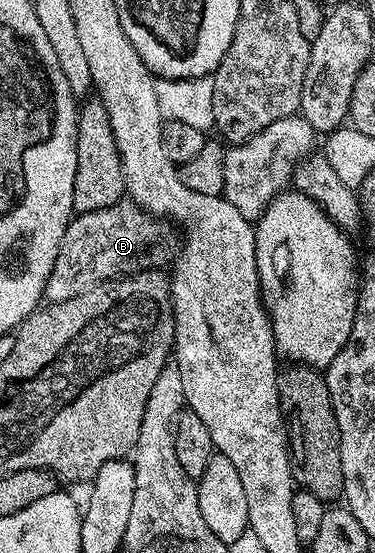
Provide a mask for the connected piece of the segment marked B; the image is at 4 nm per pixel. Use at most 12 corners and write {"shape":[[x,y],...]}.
{"shape":[[130,200],[67,226],[46,301],[157,270],[171,234]]}

